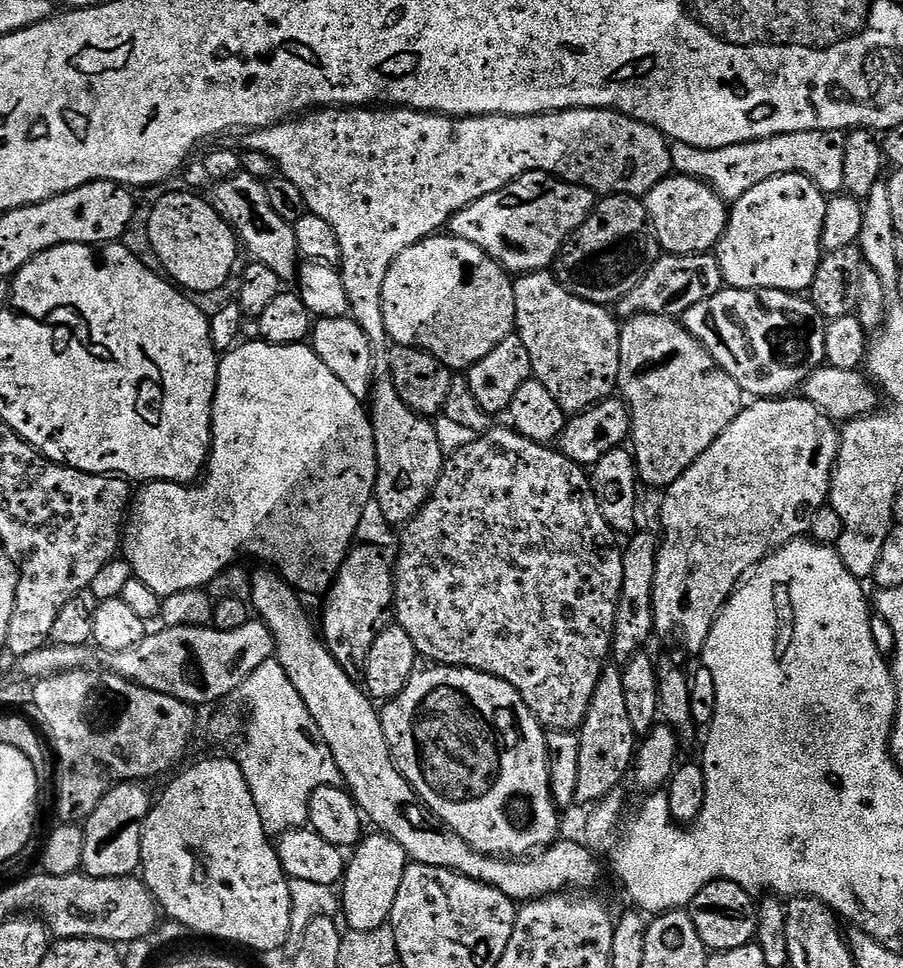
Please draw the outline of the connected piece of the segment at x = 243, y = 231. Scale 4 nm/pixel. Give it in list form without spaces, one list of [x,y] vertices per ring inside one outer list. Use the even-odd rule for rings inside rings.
[[[239,171],[235,176],[225,180],[215,181],[211,185],[211,203],[216,213],[232,226],[239,243],[252,255],[255,263],[267,266],[274,270],[282,282],[295,281],[298,275],[298,253],[296,251],[296,239],[292,225],[278,218],[276,211],[270,206],[270,198],[266,198],[264,189],[265,181],[258,177],[252,177],[248,172]]]

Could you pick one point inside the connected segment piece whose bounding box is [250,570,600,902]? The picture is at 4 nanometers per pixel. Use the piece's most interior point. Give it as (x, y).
(349, 723)

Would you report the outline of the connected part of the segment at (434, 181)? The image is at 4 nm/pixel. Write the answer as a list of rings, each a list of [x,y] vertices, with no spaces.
[[[333,106],[327,110],[312,110],[299,118],[289,118],[281,123],[272,124],[268,128],[257,128],[249,131],[244,140],[243,147],[254,151],[264,152],[273,160],[279,175],[285,176],[294,186],[298,186],[298,194],[302,194],[304,207],[311,215],[324,219],[334,229],[338,236],[340,247],[340,263],[338,271],[342,278],[342,286],[346,286],[346,298],[350,298],[350,315],[353,320],[362,326],[362,334],[370,340],[372,353],[374,354],[374,374],[372,375],[372,395],[370,397],[370,415],[372,417],[372,429],[374,430],[374,446],[376,447],[376,491],[374,499],[382,508],[386,516],[386,522],[392,526],[408,524],[422,510],[425,502],[432,496],[434,486],[444,469],[446,453],[438,442],[434,423],[427,416],[419,416],[398,394],[398,390],[392,381],[392,375],[388,369],[388,350],[390,341],[386,322],[382,318],[382,286],[386,282],[386,274],[390,266],[410,246],[414,246],[420,240],[428,236],[435,236],[441,231],[440,228],[449,223],[458,210],[478,202],[486,194],[494,194],[494,190],[502,190],[511,180],[517,180],[524,172],[547,172],[553,178],[567,180],[569,184],[581,184],[591,188],[597,194],[619,194],[621,196],[645,197],[648,191],[658,182],[662,182],[673,171],[672,149],[669,141],[654,126],[644,124],[640,120],[632,120],[626,114],[615,112],[612,108],[571,108],[561,112],[543,112],[541,116],[446,116],[438,112],[424,112],[417,108],[405,108],[403,106]]]

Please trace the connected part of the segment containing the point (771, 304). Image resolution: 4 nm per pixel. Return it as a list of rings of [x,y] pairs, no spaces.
[[[721,288],[714,298],[690,306],[682,317],[686,331],[752,398],[784,398],[825,363],[826,321],[811,299],[769,288]]]

